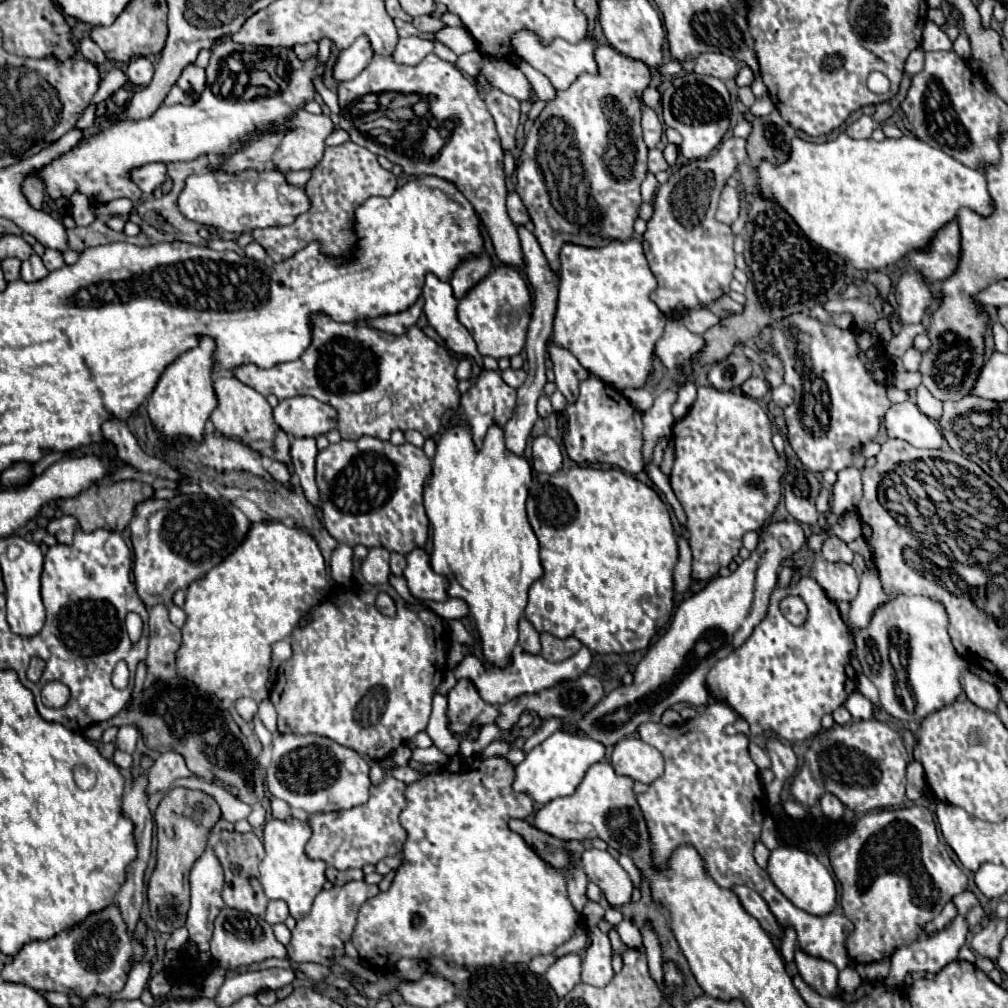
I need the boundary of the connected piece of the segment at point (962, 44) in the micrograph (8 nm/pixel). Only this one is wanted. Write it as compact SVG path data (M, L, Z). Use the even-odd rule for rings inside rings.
M960 34L960 36L956 38L956 42L954 42L954 52L956 52L960 58L964 58L964 60L970 58L970 40L968 40L966 34Z

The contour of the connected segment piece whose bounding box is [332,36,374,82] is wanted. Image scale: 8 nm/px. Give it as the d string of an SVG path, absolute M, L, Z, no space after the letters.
M364 36L358 38L350 48L342 50L336 56L336 62L332 66L332 78L336 82L346 82L346 80L356 78L368 66L372 56L374 52L370 48L370 42Z

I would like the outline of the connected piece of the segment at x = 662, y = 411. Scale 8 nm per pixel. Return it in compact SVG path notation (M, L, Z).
M666 390L660 396L656 396L652 408L642 414L642 422L644 422L644 464L650 462L656 440L664 434L668 434L668 436L672 434L674 416L672 416L670 408L672 408L674 402L676 402L676 392Z

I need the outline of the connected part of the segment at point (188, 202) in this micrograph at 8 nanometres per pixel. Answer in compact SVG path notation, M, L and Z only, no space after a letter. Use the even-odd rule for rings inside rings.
M246 170L244 176L228 176L224 172L194 174L186 180L184 190L178 196L178 210L192 222L214 226L226 232L252 232L254 228L292 224L298 214L310 206L308 196L302 188L290 186L282 172L254 172Z

